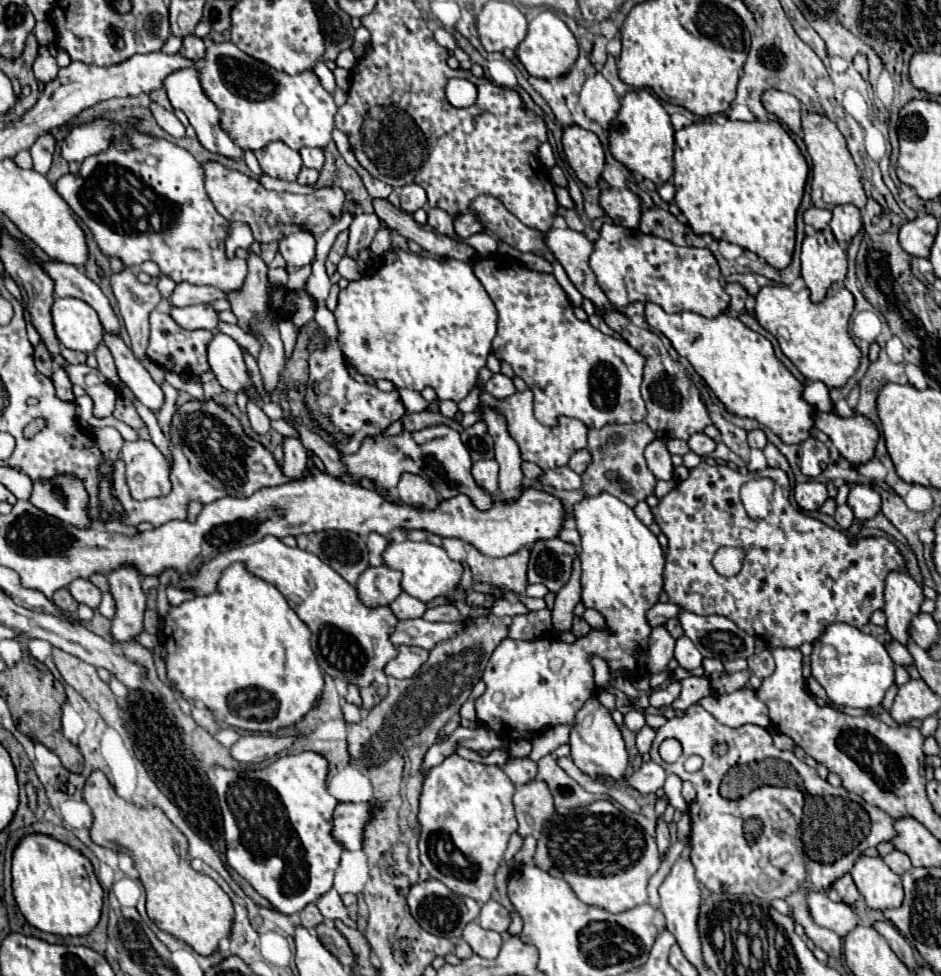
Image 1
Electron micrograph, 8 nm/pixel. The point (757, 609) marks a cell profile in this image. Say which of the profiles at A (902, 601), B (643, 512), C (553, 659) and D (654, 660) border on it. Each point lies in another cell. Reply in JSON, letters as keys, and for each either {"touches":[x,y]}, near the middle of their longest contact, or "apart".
{"A":{"touches":[884,583]},"B":{"touches":[652,514]},"C":{"touches":[663,571]},"D":"apart"}

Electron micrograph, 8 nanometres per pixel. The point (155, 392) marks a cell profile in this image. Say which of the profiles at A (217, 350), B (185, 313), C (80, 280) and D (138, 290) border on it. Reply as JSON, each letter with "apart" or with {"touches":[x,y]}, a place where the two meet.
{"A":"apart","B":"apart","C":{"touches":[110,332]},"D":{"touches":[133,355]}}

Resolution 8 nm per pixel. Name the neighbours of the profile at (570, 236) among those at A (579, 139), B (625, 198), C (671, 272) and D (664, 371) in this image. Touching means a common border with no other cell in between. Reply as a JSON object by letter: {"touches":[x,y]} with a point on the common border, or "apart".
{"A":"apart","B":"apart","C":{"touches":[596,279]},"D":{"touches":[606,309]}}

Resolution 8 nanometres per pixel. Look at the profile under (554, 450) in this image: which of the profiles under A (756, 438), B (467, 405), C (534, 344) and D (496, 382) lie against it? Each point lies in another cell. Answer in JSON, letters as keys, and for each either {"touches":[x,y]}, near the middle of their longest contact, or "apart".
{"A":"apart","B":{"touches":[479,397]},"C":{"touches":[558,418]},"D":{"touches":[498,399]}}

